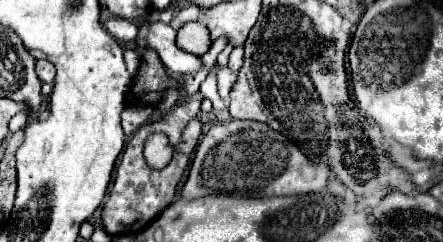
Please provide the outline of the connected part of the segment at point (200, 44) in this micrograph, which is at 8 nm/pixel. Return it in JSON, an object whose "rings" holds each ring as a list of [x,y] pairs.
{"rings":[[[184,23],[180,29],[178,29],[178,37],[176,37],[176,43],[180,49],[192,53],[192,55],[204,55],[212,41],[210,41],[210,33],[208,29],[202,25],[202,23]]]}

